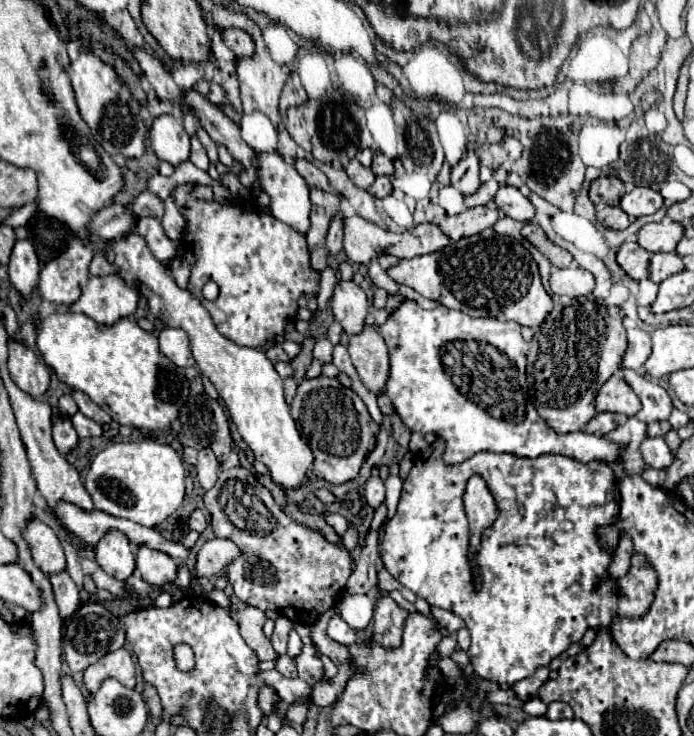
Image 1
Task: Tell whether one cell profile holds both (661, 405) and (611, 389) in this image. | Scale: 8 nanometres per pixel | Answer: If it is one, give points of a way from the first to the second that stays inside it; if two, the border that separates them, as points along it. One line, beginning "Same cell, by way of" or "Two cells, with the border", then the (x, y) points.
Two cells, with the border (623, 378), (630, 385), (630, 388), (632, 388), (632, 390), (636, 392), (638, 398), (640, 398), (641, 408), (639, 412), (636, 412), (635, 417)

